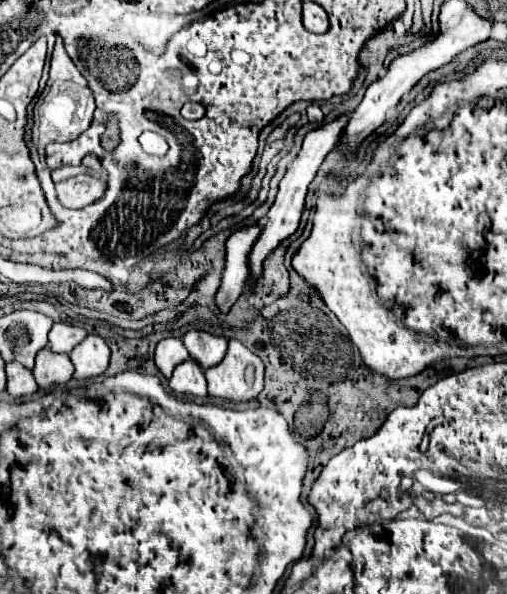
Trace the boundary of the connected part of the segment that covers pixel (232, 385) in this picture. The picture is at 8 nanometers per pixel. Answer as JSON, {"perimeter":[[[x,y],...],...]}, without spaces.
{"perimeter":[[[230,340],[224,360],[204,372],[208,394],[218,400],[244,404],[264,390],[264,364],[238,340]]]}

